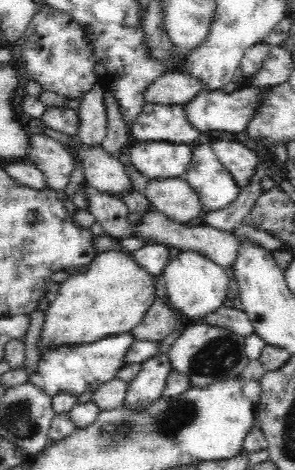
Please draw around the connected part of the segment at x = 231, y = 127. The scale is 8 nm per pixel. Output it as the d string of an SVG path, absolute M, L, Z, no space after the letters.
M243 83L241 89L235 90L233 93L223 93L222 90L207 91L203 89L191 101L185 104L185 114L189 118L191 125L199 130L200 135L207 133L241 133L245 131L245 125L249 123L249 119L255 113L255 105L257 102L256 95L265 89L255 89L248 87Z

